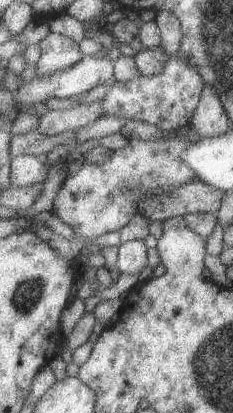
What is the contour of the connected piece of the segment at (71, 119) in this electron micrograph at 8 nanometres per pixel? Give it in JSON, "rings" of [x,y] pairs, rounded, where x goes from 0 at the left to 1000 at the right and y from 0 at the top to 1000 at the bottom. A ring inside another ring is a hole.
{"rings":[[[442,242],[330,254],[296,266],[210,266],[167,286],[159,315],[197,329],[232,332],[275,320],[356,312],[352,305],[412,295],[446,278]]]}

